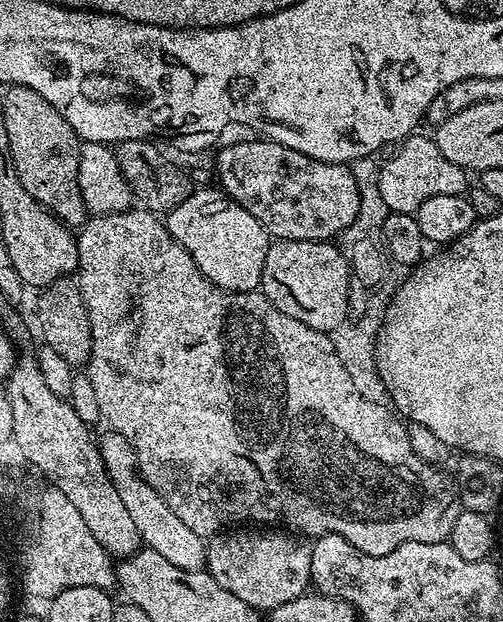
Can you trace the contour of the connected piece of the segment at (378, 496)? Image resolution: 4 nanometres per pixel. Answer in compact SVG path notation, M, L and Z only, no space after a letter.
M132 206L117 214L91 216L78 229L75 245L79 251L77 283L85 298L91 331L91 356L87 359L85 371L91 379L95 404L107 419L106 427L125 437L135 451L135 462L143 480L149 482L161 498L165 498L169 510L173 510L173 514L177 514L189 530L210 538L228 526L238 525L235 524L238 520L260 520L263 526L296 528L291 530L304 532L299 533L304 537L311 536L307 538L340 536L370 556L384 556L409 542L442 544L450 537L455 517L449 513L456 505L447 480L412 459L403 420L395 423L382 408L369 406L359 399L351 380L348 380L343 368L339 368L339 360L323 336L315 336L315 332L308 331L305 322L295 324L295 318L281 314L281 310L277 310L277 306L273 306L262 291L230 292L206 280L189 250L171 237L166 223L156 213L142 207Z

